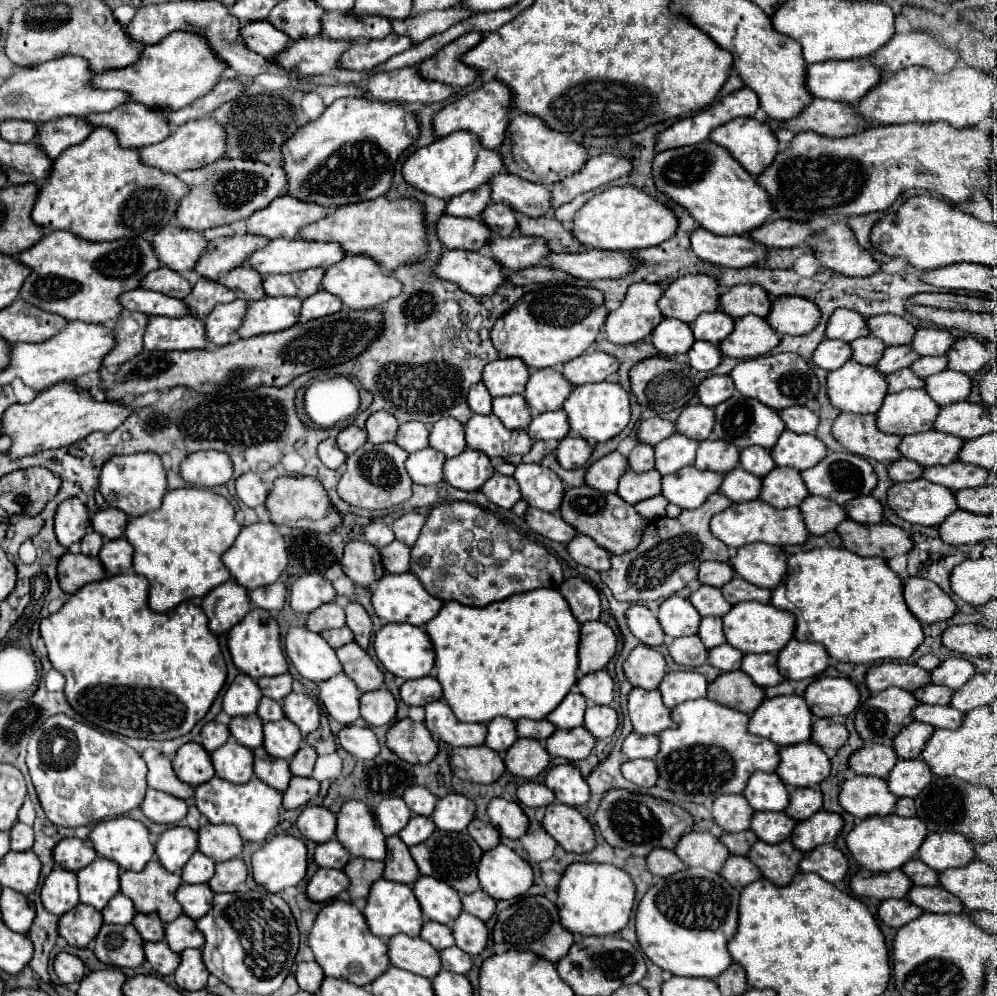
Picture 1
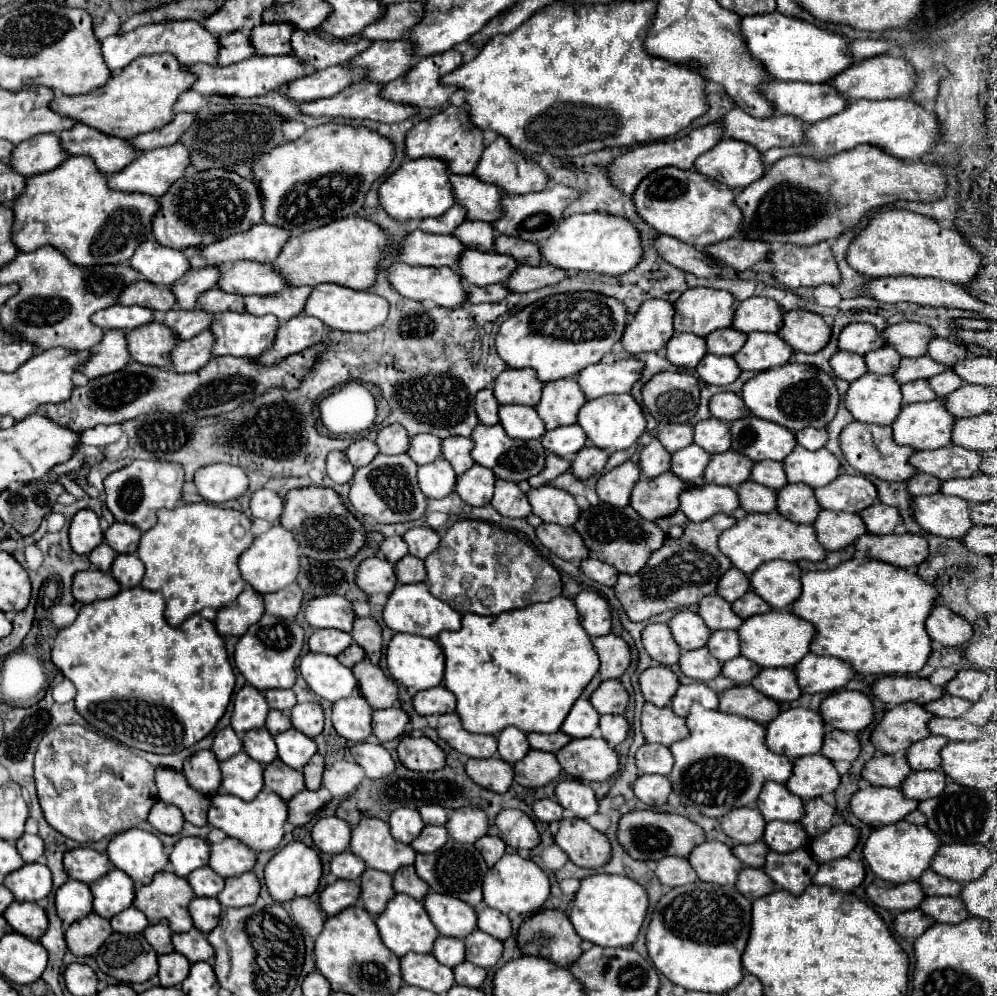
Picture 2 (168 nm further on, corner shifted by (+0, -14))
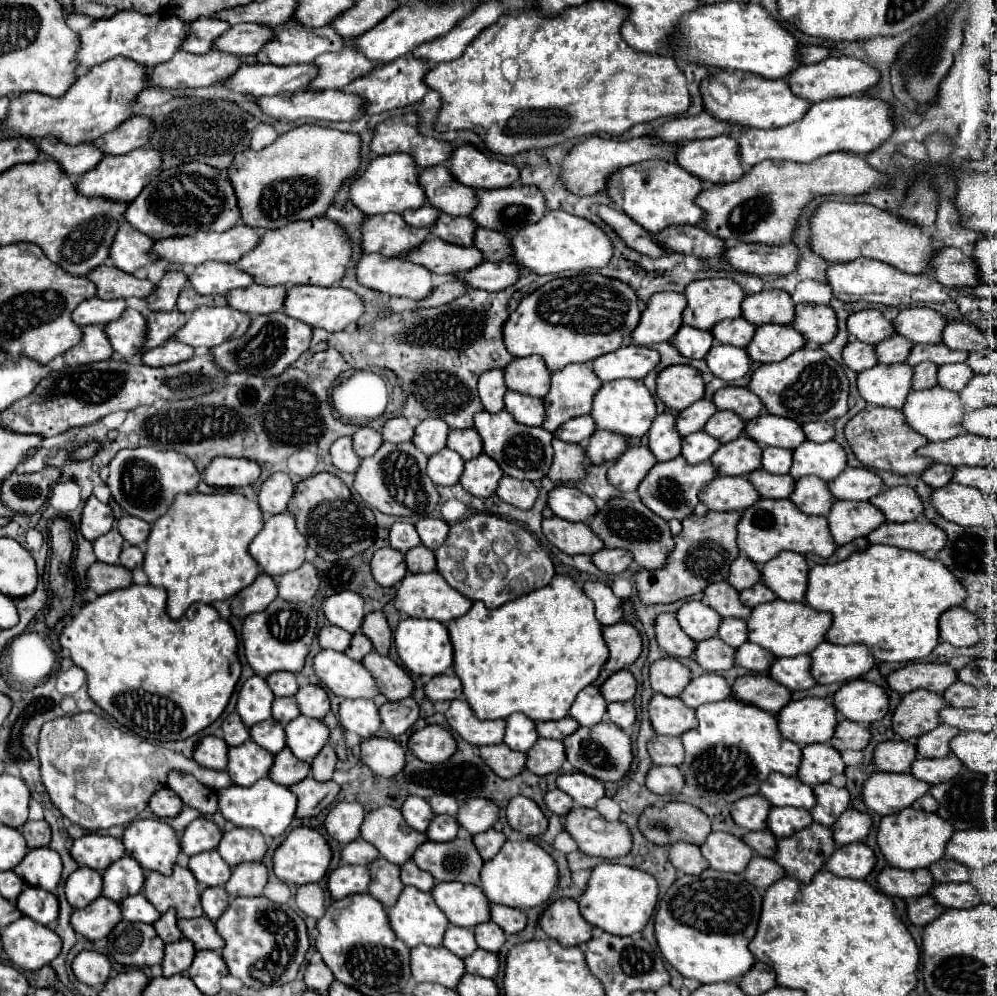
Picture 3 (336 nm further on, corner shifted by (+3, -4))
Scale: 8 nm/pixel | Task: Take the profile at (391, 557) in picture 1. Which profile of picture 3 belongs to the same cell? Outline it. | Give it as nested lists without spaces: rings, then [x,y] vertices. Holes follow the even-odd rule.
[[[417,546],[405,554],[405,564],[409,572],[433,572],[435,554],[425,546]]]

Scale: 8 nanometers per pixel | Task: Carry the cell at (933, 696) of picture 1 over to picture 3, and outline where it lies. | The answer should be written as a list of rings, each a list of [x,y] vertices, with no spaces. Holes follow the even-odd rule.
[[[955,682],[941,696],[955,708],[969,708],[977,702],[977,694],[979,694],[977,688],[965,684],[965,682]]]

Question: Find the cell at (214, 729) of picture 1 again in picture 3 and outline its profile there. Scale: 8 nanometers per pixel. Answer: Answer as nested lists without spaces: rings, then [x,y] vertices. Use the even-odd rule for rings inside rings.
[[[233,712],[229,714],[225,720],[223,720],[223,740],[229,744],[229,746],[239,746],[243,744],[245,740],[249,740],[249,728],[241,722],[239,714]]]

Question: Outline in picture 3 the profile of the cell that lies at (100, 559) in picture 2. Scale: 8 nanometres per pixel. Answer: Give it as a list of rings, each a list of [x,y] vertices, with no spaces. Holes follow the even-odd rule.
[[[113,528],[105,536],[99,536],[93,542],[93,550],[95,550],[97,560],[101,560],[105,564],[119,564],[119,554],[123,550],[123,538]]]

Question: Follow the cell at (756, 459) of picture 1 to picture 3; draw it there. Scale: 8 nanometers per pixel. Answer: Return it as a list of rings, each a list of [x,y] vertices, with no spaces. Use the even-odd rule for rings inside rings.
[[[765,448],[763,458],[761,458],[761,468],[771,472],[771,474],[787,474],[787,470],[781,470],[781,468],[789,468],[791,462],[793,462],[791,460],[791,450]]]

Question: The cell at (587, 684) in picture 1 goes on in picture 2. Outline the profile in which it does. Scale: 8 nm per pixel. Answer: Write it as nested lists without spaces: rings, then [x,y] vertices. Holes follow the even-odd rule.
[[[606,680],[602,682],[594,694],[590,696],[592,706],[600,712],[600,714],[624,714],[626,706],[628,706],[628,692],[622,686],[620,680]]]

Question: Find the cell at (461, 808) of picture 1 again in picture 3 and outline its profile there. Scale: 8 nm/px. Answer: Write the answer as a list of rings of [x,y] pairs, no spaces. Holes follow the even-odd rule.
[[[469,798],[459,808],[457,822],[469,834],[477,834],[477,832],[489,830],[495,824],[497,812],[499,812],[499,808],[495,802],[491,802],[487,798]]]

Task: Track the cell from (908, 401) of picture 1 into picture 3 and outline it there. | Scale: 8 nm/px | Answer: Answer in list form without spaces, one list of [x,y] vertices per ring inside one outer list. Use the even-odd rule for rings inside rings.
[[[941,386],[909,392],[903,406],[907,426],[923,434],[929,442],[941,442],[961,434],[963,412],[965,406],[959,394]]]

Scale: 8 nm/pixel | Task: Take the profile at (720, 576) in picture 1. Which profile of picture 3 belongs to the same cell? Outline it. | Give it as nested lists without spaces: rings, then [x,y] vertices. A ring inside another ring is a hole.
[[[737,556],[729,568],[729,576],[727,576],[727,582],[735,588],[735,590],[745,590],[753,584],[757,584],[761,580],[761,574],[759,574],[759,568],[757,564],[749,562],[749,558],[745,556]]]

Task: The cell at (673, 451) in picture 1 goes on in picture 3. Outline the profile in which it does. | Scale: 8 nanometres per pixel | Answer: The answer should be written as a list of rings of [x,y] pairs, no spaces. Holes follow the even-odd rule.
[[[695,432],[695,434],[689,434],[689,436],[683,438],[683,442],[681,442],[681,456],[689,464],[699,464],[699,462],[709,460],[717,452],[719,446],[721,444],[715,438],[711,438],[709,434]]]

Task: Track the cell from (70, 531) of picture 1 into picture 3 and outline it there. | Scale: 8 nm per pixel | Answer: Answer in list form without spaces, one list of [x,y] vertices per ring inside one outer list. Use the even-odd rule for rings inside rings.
[[[91,496],[81,514],[81,534],[85,540],[95,540],[101,534],[107,534],[113,528],[113,512],[107,504],[99,502],[95,496]]]

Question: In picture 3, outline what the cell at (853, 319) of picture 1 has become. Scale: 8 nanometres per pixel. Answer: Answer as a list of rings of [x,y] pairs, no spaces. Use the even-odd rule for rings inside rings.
[[[859,310],[847,318],[847,332],[851,338],[877,344],[895,332],[893,324],[883,318],[879,310]]]

